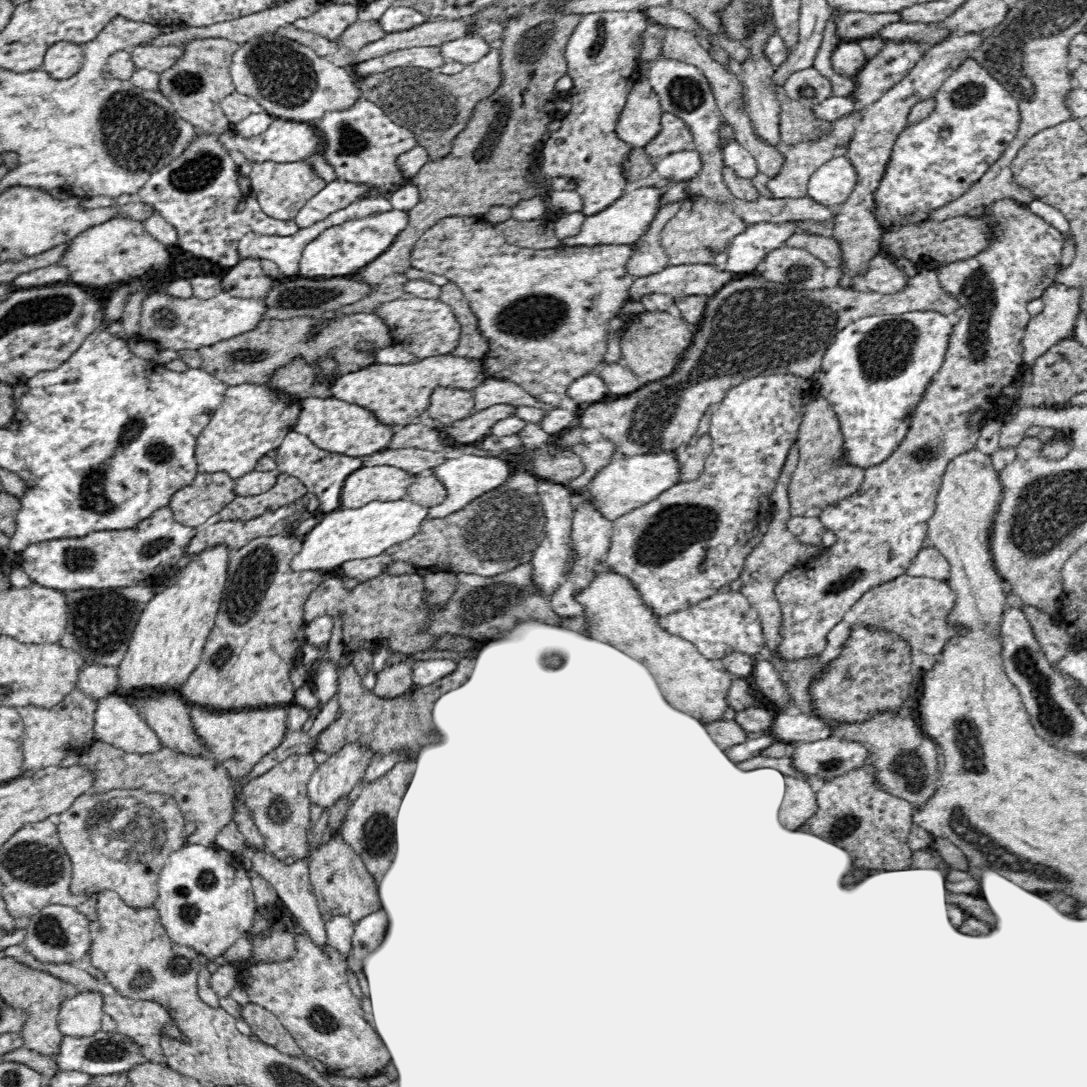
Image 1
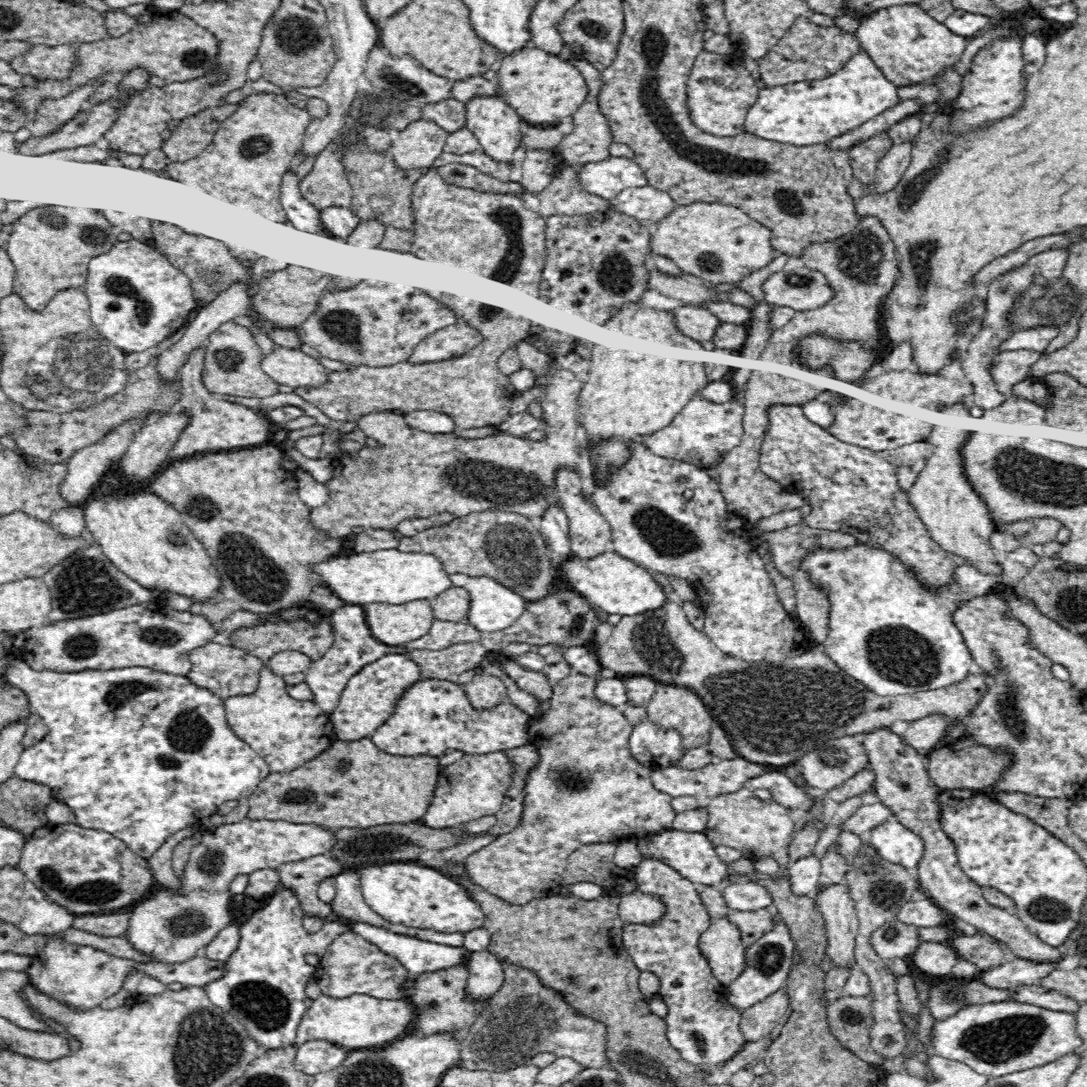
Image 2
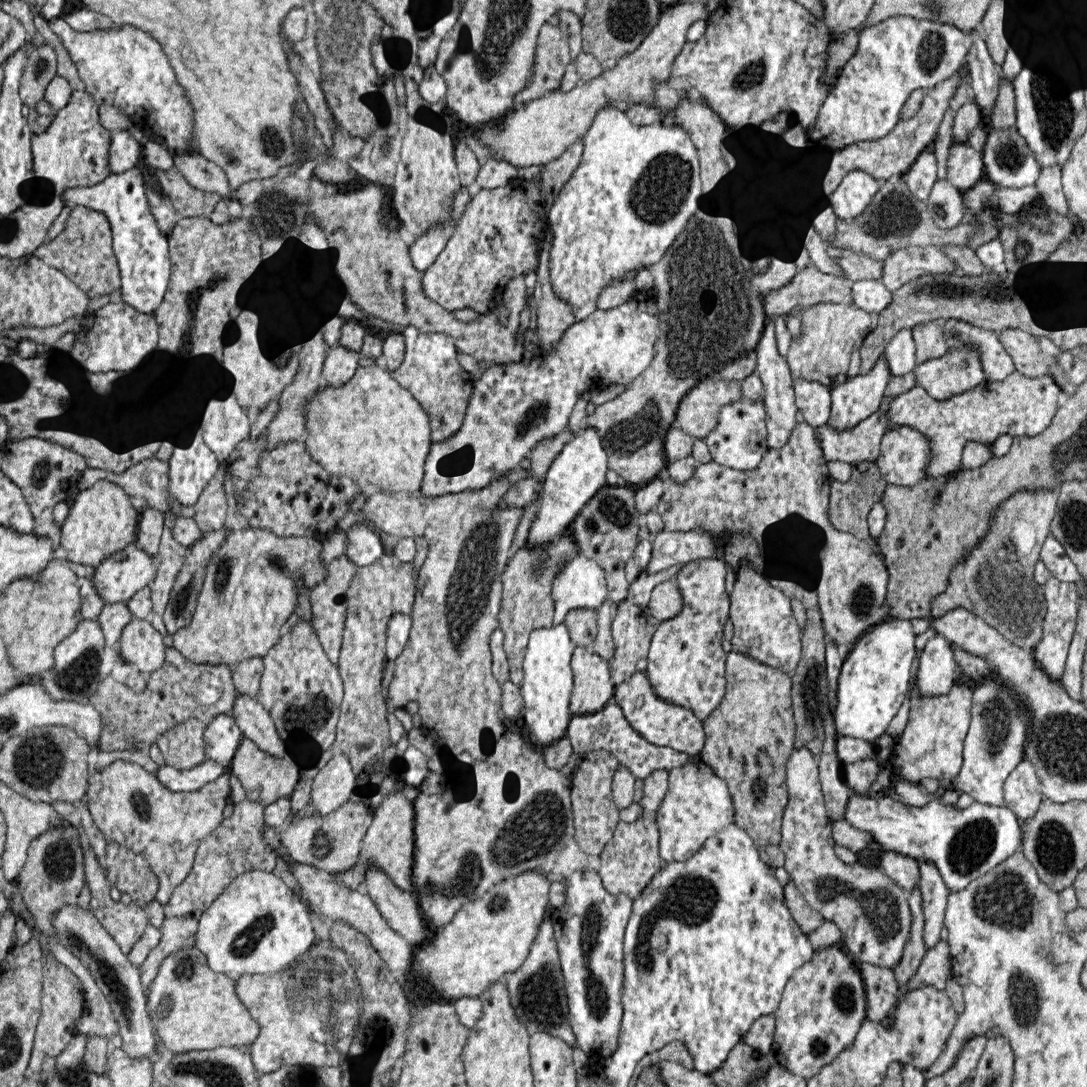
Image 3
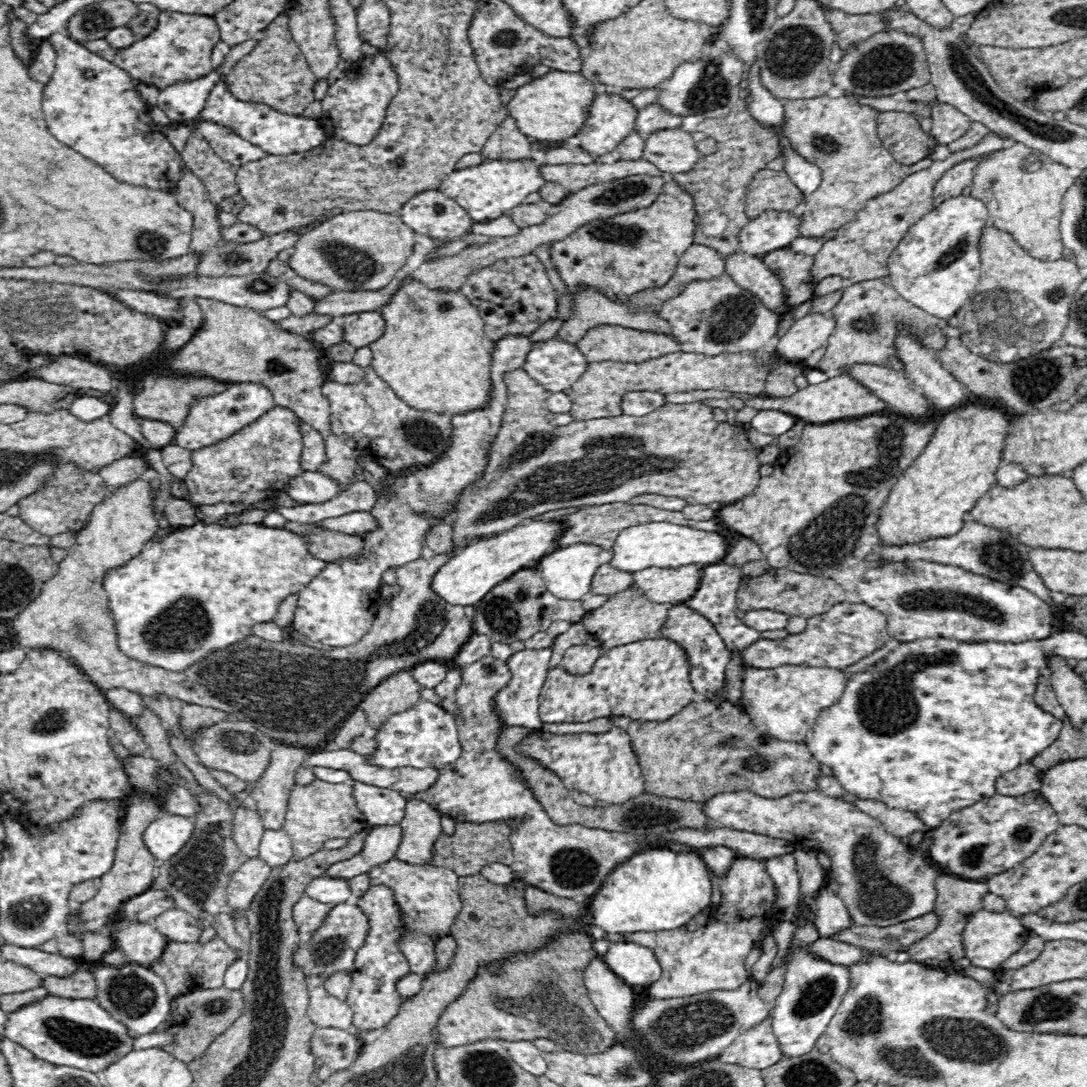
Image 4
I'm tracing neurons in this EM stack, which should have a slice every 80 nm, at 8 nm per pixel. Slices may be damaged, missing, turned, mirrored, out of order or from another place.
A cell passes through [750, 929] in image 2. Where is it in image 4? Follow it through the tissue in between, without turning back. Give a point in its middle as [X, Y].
[310, 915]

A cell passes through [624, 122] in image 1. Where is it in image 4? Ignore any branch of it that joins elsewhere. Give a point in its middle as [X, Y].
[333, 947]

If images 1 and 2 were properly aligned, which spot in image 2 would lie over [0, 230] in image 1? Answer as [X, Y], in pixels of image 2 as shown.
[54, 979]

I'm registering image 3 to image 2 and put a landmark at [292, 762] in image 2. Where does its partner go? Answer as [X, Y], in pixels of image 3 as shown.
[725, 801]

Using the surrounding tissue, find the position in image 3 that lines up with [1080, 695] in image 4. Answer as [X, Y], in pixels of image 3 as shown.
[668, 1084]

